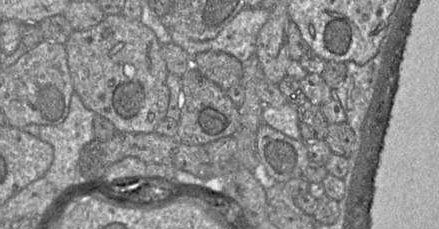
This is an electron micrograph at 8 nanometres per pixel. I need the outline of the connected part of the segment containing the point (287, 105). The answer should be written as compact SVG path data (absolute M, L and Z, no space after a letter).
M290 100L264 105L262 121L292 138L305 138L297 104Z

